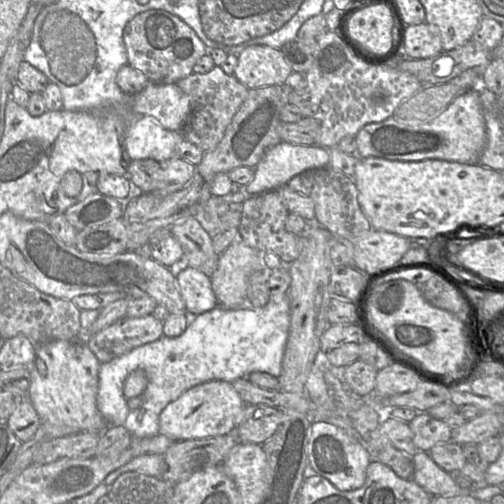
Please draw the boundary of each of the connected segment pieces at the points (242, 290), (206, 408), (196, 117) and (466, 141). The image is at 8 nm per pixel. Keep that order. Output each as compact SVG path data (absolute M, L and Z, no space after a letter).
M241 239L219 255L217 269L210 277L218 306L236 309L246 305L250 276L268 269L263 255L264 253L248 246Z
M207 381L188 389L163 409L159 433L174 442L228 434L234 430L244 407L245 403L231 382Z
M214 66L206 73L191 73L176 84L192 101L192 111L182 131L183 137L204 153L213 151L223 139L227 127L246 99L249 89L233 74L223 72L220 66Z
M479 88L456 96L434 119L398 120L391 116L381 122L363 126L355 135L359 158L379 157L390 160L422 161L442 159L465 164L478 164L487 143Z

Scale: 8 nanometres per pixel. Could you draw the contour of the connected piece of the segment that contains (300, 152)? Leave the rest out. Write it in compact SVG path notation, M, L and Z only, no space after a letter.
M281 141L269 149L255 167L255 176L247 186L251 195L277 190L305 171L329 167L329 149Z

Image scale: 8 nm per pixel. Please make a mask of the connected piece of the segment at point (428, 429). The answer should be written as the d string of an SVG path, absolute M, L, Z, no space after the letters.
M419 412L409 422L413 440L418 451L429 451L439 443L452 440L452 429L442 419L432 417L428 412Z

